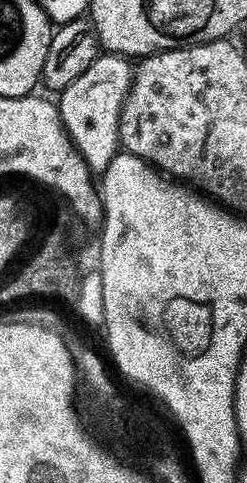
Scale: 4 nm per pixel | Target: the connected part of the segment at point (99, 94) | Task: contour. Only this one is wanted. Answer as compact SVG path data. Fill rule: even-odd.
M101 53L91 69L87 69L87 73L75 77L75 81L71 81L71 85L60 92L61 123L65 126L70 141L77 146L77 152L94 173L105 172L107 165L111 165L111 161L119 153L119 121L125 98L129 95L129 86L133 84L134 70L134 64L126 56Z

